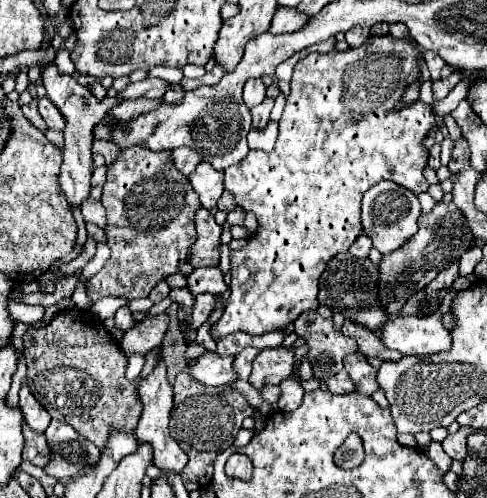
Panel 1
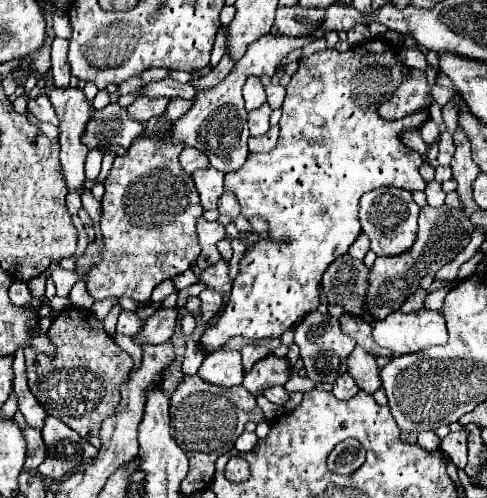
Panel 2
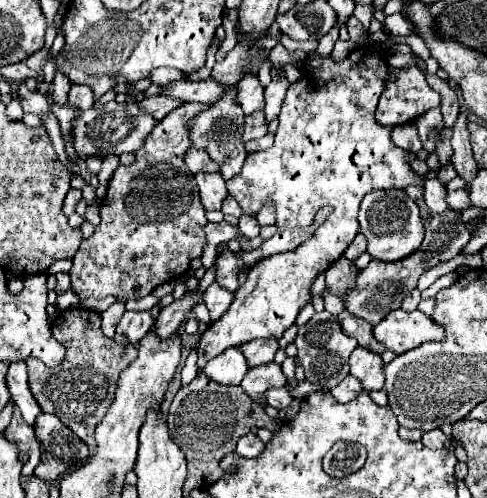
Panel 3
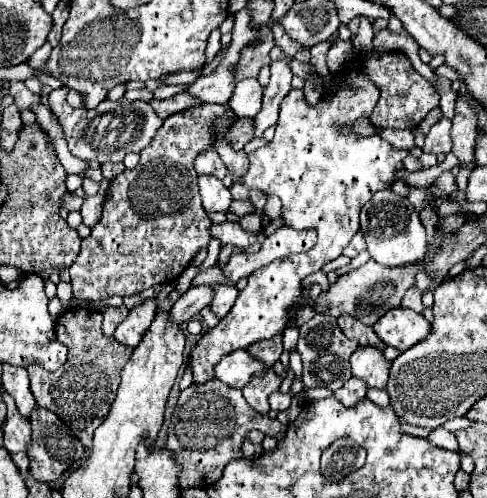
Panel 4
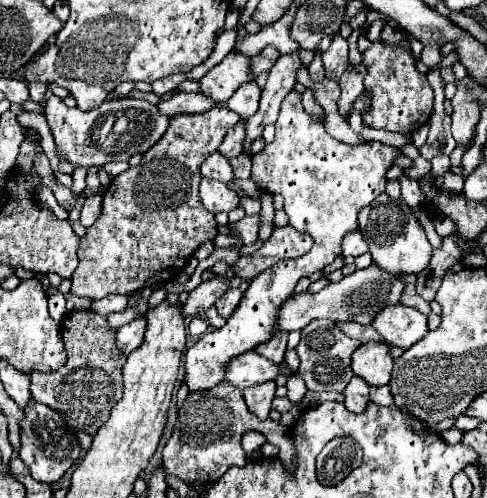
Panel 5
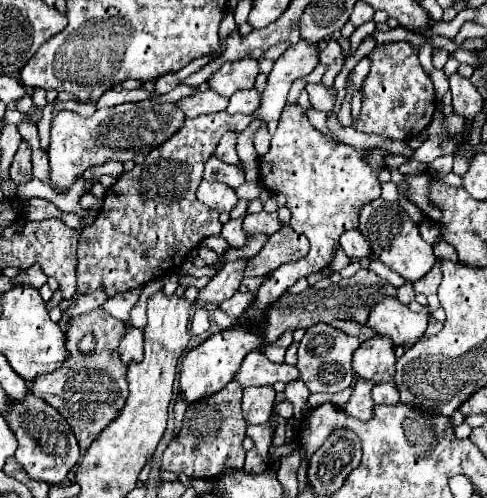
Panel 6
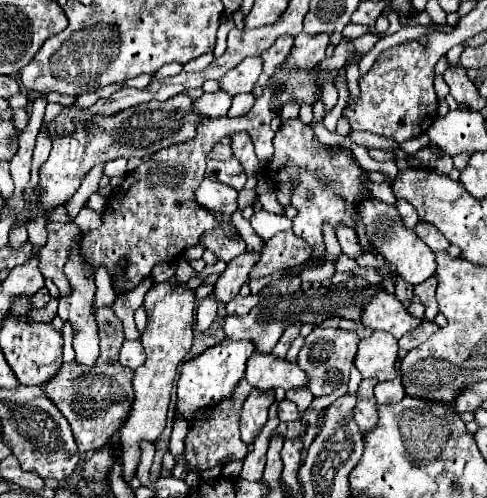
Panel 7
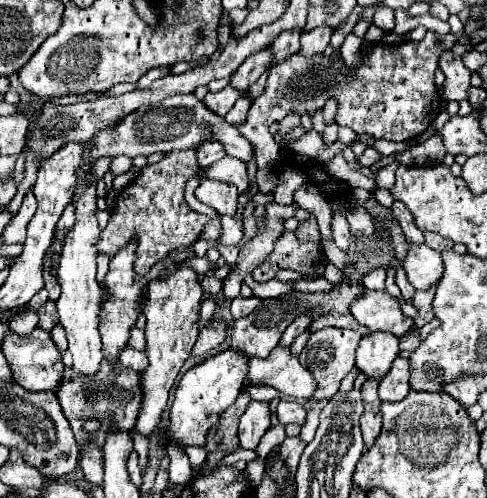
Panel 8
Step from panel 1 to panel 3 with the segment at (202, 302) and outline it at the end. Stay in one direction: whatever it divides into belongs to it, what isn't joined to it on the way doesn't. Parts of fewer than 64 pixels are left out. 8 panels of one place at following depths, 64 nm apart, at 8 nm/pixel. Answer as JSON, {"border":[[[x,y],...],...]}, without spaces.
{"border":[[[210,284],[206,288],[206,296],[204,296],[204,304],[210,310],[210,318],[218,320],[232,304],[234,300],[234,292],[226,292],[226,288],[222,288],[220,284]]]}

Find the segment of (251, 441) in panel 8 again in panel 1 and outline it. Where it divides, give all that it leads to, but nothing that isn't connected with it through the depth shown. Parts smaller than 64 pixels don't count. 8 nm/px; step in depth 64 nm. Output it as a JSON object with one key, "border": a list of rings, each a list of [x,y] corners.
{"border":[[[274,348],[262,350],[253,361],[252,374],[248,382],[260,390],[266,384],[280,384],[294,370],[294,348]]]}

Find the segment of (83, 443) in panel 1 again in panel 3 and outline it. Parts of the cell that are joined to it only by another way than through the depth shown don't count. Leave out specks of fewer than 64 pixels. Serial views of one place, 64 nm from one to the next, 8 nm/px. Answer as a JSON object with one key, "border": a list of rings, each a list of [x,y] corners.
{"border":[[[42,412],[34,424],[36,440],[40,442],[40,464],[34,476],[46,482],[56,482],[68,470],[74,470],[88,458],[88,446],[56,416]]]}

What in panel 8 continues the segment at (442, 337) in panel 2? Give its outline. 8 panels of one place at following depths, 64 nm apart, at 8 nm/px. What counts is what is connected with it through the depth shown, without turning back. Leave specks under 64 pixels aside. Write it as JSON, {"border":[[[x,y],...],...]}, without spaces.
{"border":[[[364,290],[364,296],[358,296],[350,304],[350,314],[372,332],[380,330],[404,336],[412,326],[412,318],[402,314],[400,302],[386,290]]]}

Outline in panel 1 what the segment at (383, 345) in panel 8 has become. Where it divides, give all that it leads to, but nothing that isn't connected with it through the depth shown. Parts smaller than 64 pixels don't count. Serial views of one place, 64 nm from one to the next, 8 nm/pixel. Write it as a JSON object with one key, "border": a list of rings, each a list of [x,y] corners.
{"border":[[[356,352],[352,356],[346,356],[344,358],[344,368],[352,376],[352,382],[354,382],[358,392],[362,392],[366,396],[372,396],[380,388],[378,382],[376,382],[376,372],[378,370],[366,360],[364,354]]]}

